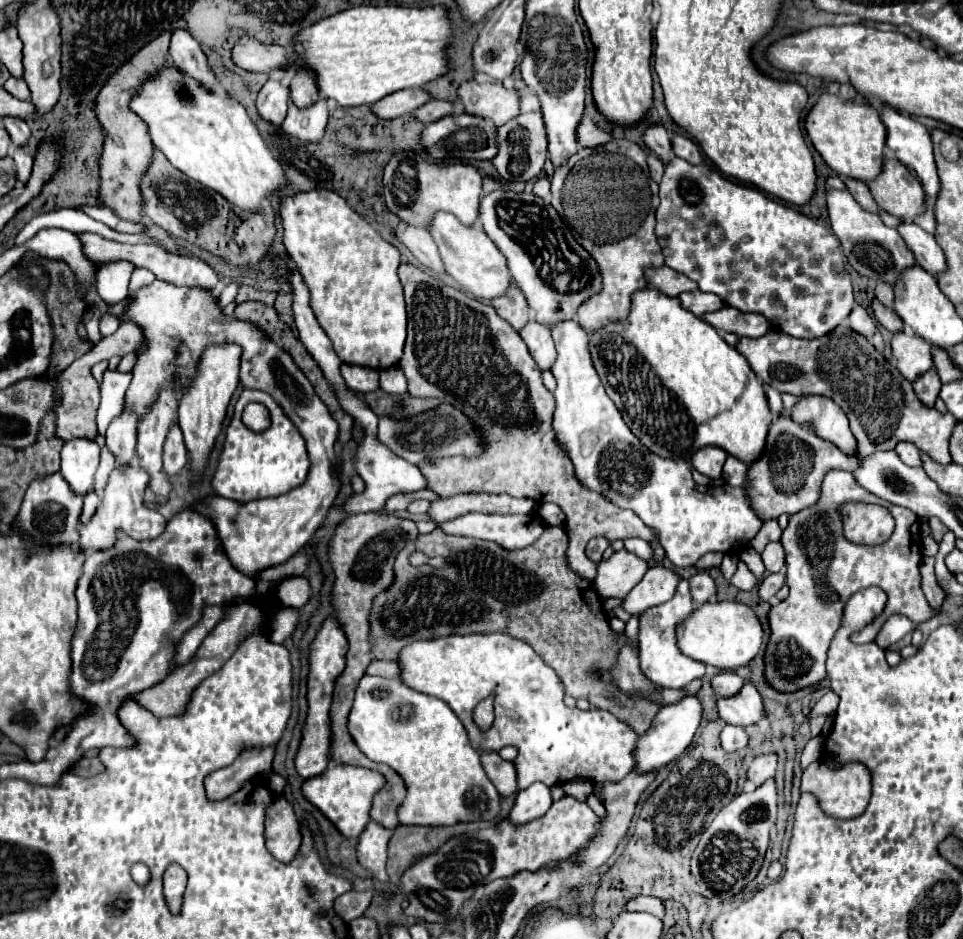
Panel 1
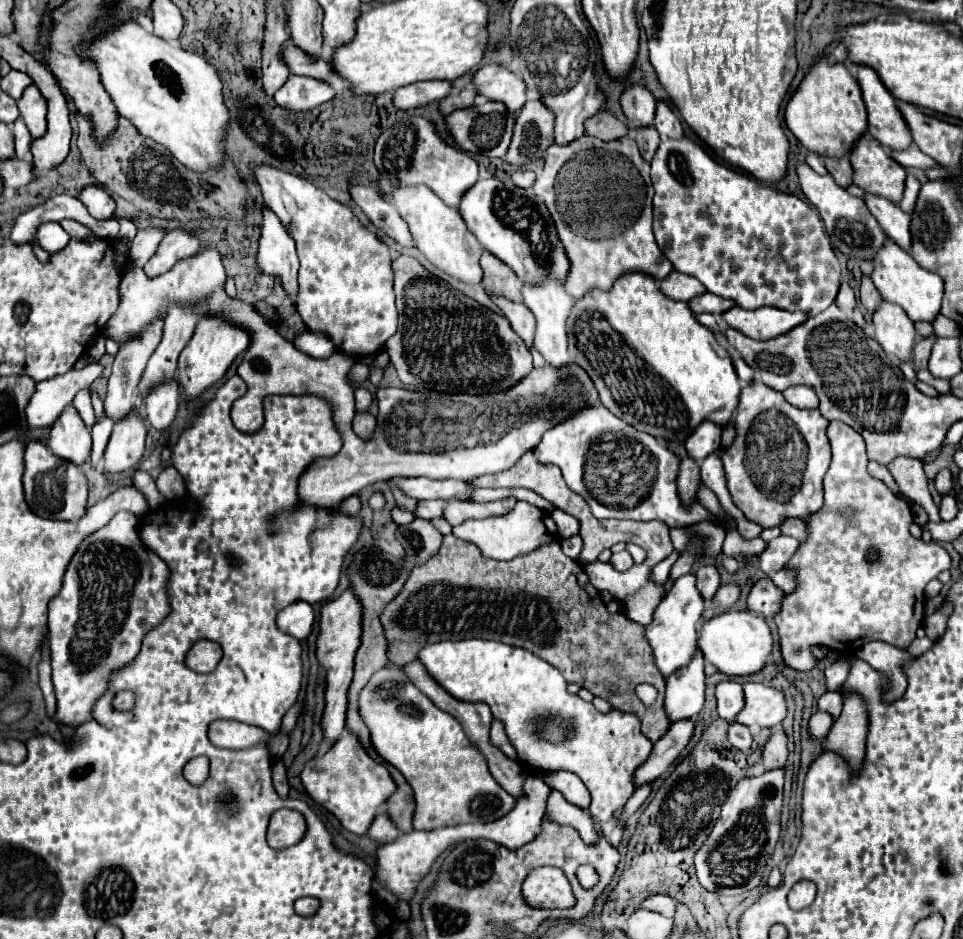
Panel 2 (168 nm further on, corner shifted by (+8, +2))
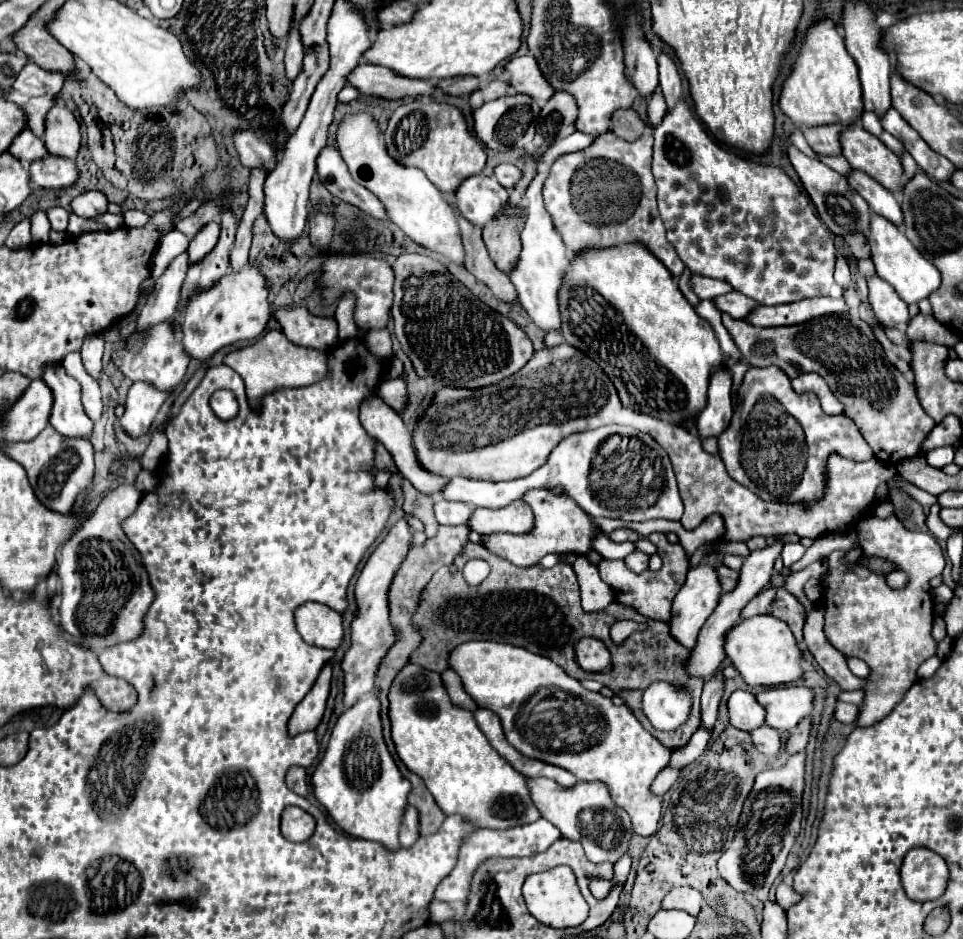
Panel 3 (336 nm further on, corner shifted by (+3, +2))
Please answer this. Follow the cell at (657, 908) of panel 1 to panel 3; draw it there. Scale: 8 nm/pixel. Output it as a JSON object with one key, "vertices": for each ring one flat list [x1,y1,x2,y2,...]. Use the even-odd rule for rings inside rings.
{"vertices":[[673,888,663,900,663,908,685,910,693,916,699,914,701,906,703,906,703,896,695,888]]}

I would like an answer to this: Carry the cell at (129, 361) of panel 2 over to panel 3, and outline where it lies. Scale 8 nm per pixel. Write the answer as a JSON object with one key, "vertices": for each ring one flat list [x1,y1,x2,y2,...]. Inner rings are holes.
{"vertices":[[183,252,171,260,171,264,163,272,163,276,157,280,149,302,141,310,137,326,147,328,147,326,159,324,159,322,163,322,175,314,179,298,181,298,179,292,181,292,185,274,187,274,187,266,189,266,187,252]]}

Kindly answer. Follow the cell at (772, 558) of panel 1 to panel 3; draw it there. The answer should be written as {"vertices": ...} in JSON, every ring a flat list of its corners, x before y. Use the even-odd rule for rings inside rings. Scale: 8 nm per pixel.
{"vertices":[[787,542,785,548,783,548,783,554,781,554,785,568,789,568,793,562,797,562,803,554,805,554,805,546,801,542,795,542,795,544]]}

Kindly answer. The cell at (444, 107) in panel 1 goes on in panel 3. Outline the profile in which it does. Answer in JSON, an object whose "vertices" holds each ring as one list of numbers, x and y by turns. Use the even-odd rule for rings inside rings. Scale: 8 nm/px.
{"vertices":[[489,80,479,90,471,94,471,108,481,108,481,104,497,100,501,96,509,94,509,82,507,80]]}

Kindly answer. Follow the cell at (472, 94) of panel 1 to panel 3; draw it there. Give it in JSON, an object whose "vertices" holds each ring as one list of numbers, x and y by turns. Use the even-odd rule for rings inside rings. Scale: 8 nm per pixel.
{"vertices":[[533,54,511,58,505,66,505,72,509,72,509,84,513,92,527,94,539,104,545,104,555,94,555,90,549,88,545,76,541,76,541,68,537,68]]}

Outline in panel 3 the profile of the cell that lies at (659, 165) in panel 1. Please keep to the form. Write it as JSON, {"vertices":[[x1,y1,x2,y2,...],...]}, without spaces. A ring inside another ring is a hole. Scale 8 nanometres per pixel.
{"vertices":[[657,88,657,92,653,92,649,106,647,106,647,112,649,112,649,120,653,122,653,126,657,126,661,122,661,118,665,116,667,104,665,104,665,98,661,94,661,88]]}

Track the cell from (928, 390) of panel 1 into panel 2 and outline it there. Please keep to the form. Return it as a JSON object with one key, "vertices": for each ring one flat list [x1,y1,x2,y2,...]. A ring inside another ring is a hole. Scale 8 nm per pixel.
{"vertices":[[920,338,916,342,916,346,914,346,914,370,922,370,928,366,928,356,930,356,930,348,932,348,934,340,936,338,928,338,928,340]]}

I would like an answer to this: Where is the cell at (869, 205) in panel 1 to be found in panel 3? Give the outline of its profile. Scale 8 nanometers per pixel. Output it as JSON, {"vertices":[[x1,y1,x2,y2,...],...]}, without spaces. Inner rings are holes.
{"vertices":[[841,124,813,126,813,128,803,128,803,136,817,154,835,156,835,154,841,154,841,144,839,144,841,130,843,130]]}

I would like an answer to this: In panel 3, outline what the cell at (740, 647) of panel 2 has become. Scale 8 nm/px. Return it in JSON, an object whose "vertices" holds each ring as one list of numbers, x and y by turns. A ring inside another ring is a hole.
{"vertices":[[753,616,739,622,725,638,725,652,751,688,787,686,797,682,805,672,801,666,803,650,799,648,799,642,791,634,789,626,775,616]]}

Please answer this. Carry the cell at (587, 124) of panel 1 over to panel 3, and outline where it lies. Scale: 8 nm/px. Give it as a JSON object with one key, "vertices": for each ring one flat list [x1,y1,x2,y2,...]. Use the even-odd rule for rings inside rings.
{"vertices":[[633,108,617,110,611,118,611,132,617,134,623,140,637,140,645,130,645,122,639,118,639,114]]}

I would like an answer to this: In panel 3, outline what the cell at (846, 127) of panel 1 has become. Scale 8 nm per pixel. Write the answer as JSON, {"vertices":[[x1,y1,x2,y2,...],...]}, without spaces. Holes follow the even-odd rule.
{"vertices":[[829,18,809,26,791,74,781,86,779,108,793,120,795,126,823,126,837,122,849,126,861,116,863,100,857,64,853,64,843,36,837,32,837,26]]}

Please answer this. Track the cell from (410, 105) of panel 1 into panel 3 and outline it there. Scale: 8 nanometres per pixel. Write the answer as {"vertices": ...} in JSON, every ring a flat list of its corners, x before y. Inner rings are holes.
{"vertices":[[457,76,457,78,447,78,447,80,439,80,437,88,445,94,453,94,453,96,463,96,463,94,471,94,477,90,479,86,479,78,475,76]]}

